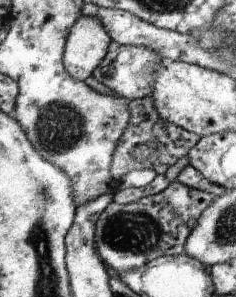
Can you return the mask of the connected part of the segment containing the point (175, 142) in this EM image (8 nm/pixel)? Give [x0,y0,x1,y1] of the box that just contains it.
[111,96,201,180]

